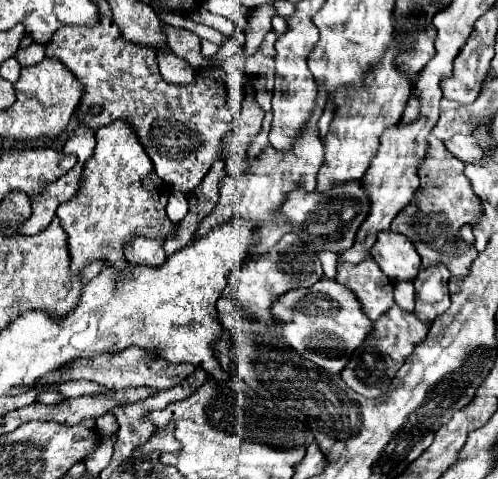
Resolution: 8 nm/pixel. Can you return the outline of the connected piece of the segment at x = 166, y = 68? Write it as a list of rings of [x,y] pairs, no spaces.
[[[164,50],[157,55],[161,76],[169,84],[191,84],[195,80],[195,70],[183,58],[175,56],[170,50]]]

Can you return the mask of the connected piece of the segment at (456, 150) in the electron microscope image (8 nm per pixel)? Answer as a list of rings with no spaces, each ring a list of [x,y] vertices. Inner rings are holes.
[[[455,134],[449,140],[445,140],[443,144],[455,158],[459,158],[463,162],[479,162],[481,160],[481,146],[475,144],[475,140],[467,140],[467,136],[463,136],[463,134]]]

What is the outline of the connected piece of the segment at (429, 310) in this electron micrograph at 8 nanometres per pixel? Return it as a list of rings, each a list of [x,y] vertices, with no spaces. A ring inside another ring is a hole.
[[[445,264],[423,268],[415,278],[415,310],[419,318],[433,320],[449,306],[449,270]]]

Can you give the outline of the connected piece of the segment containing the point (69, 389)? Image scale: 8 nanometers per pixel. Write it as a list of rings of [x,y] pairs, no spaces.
[[[77,380],[77,382],[65,382],[59,384],[59,392],[67,398],[67,396],[81,396],[81,394],[97,394],[101,390],[101,386],[93,384],[93,382],[85,382],[85,380]]]

